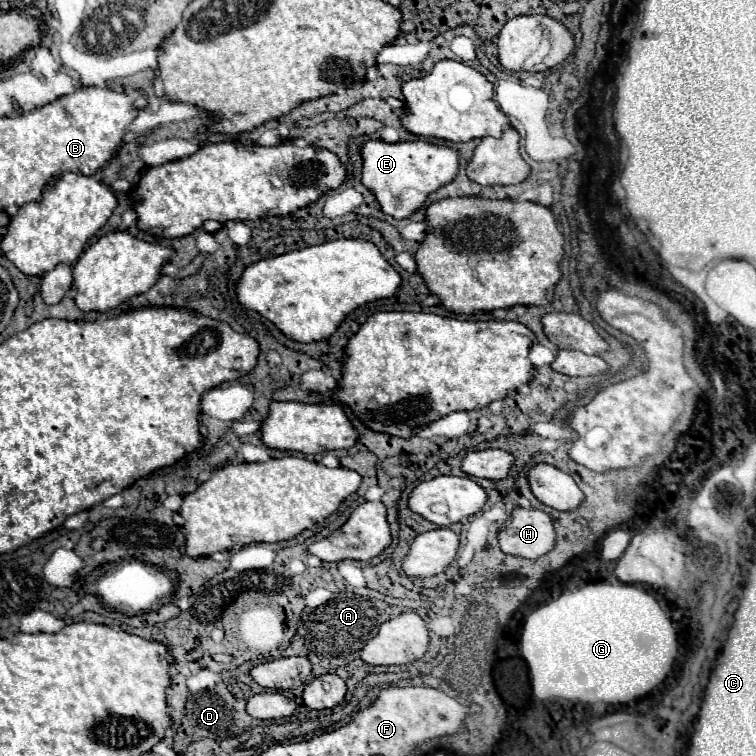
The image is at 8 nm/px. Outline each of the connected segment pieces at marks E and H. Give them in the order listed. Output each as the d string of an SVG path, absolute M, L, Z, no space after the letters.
M370 140L362 148L364 172L362 182L370 188L382 210L394 218L410 218L426 198L440 186L452 182L460 168L460 154L452 146L438 146L424 140L388 144L382 140Z
M516 508L512 520L500 530L498 542L510 556L536 560L556 546L556 532L546 512Z

